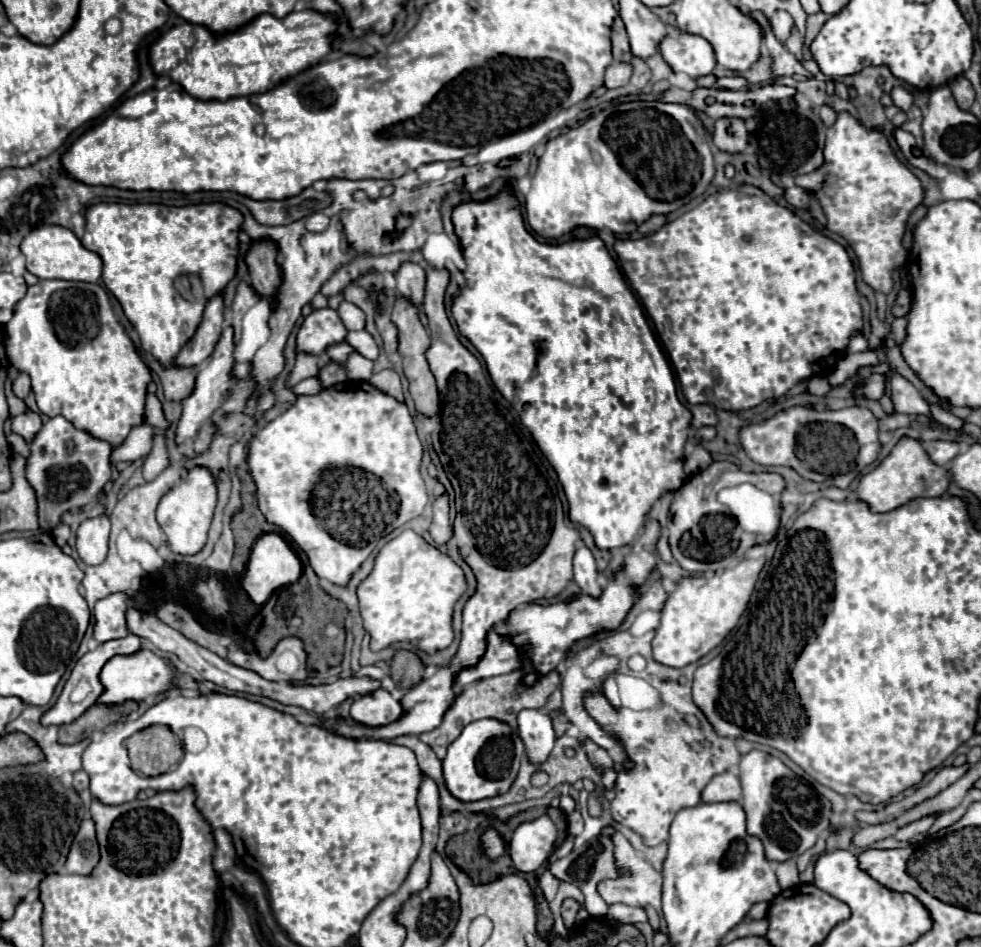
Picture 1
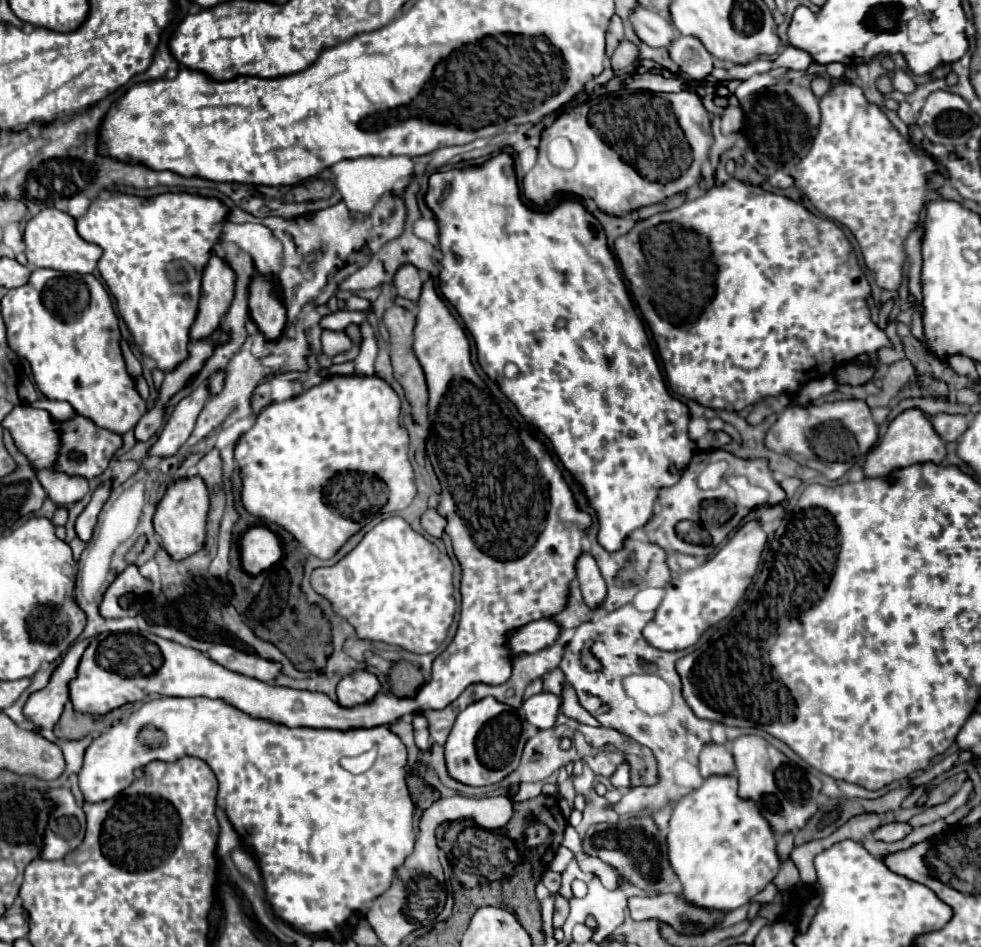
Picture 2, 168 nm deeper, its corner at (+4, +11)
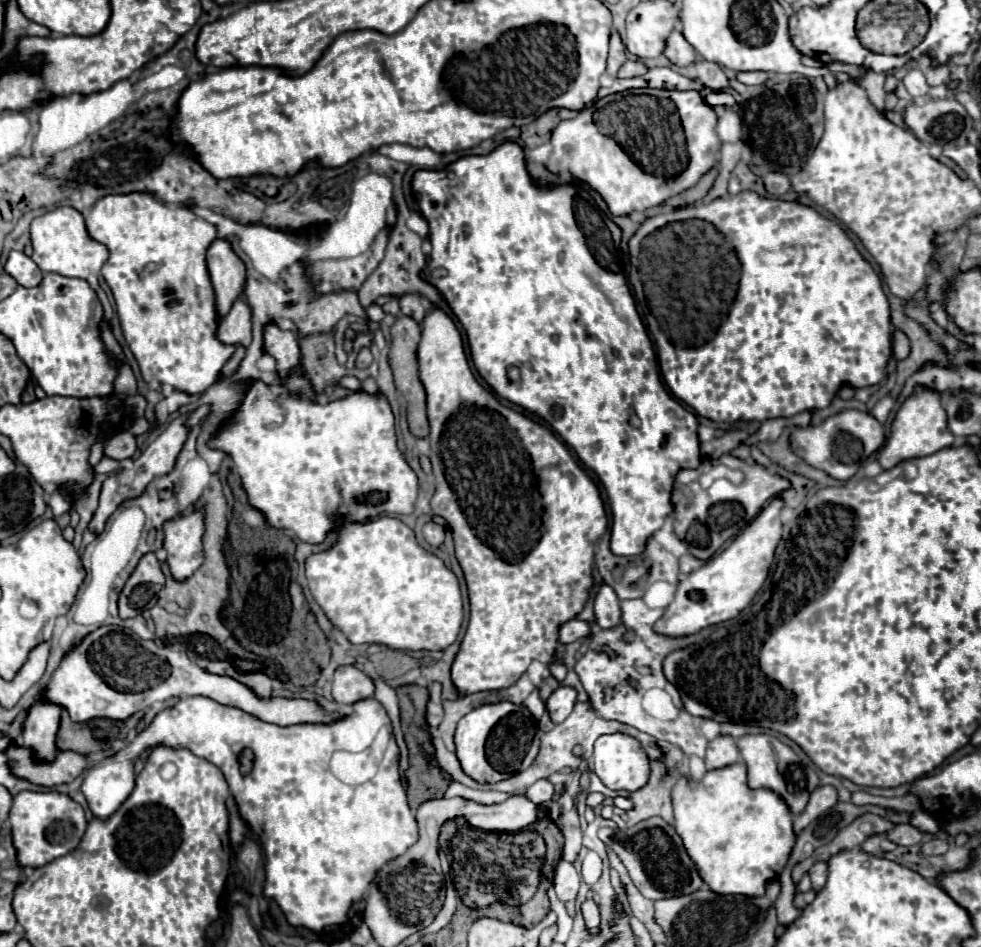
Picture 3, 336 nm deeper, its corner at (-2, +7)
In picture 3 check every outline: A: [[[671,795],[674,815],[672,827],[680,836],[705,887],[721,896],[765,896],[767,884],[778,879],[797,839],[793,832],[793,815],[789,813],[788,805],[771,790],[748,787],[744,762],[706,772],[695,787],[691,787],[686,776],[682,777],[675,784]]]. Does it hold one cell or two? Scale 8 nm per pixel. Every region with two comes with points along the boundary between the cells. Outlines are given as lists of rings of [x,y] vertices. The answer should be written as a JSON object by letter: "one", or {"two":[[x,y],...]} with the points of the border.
{"A":"one"}

